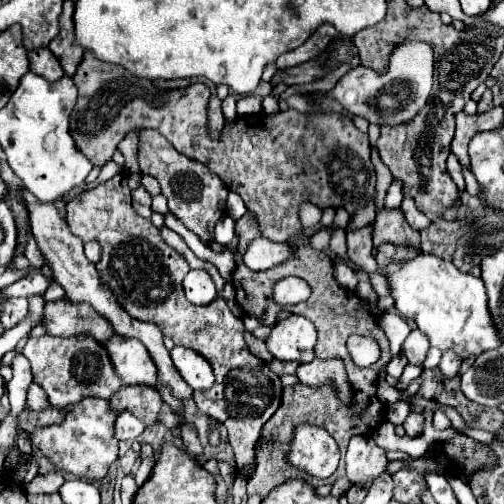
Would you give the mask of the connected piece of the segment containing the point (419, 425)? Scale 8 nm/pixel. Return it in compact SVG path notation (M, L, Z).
M412 412L408 415L403 427L405 433L410 437L417 437L421 434L424 424L424 417L422 413Z

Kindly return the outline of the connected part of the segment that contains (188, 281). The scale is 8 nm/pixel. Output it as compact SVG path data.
M190 270L186 274L184 292L192 304L210 304L216 298L216 286L204 270Z

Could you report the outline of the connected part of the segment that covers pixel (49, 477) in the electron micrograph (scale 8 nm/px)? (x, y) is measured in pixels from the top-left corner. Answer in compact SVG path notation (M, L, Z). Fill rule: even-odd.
M48 472L48 474L38 474L24 490L30 494L54 494L60 490L64 484L64 476L60 472Z

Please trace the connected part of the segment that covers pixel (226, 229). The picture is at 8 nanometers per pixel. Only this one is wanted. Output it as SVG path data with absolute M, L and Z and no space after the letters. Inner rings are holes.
M224 216L218 224L216 224L216 230L214 230L214 240L222 246L228 246L232 236L234 236L234 222L230 220L230 216Z

